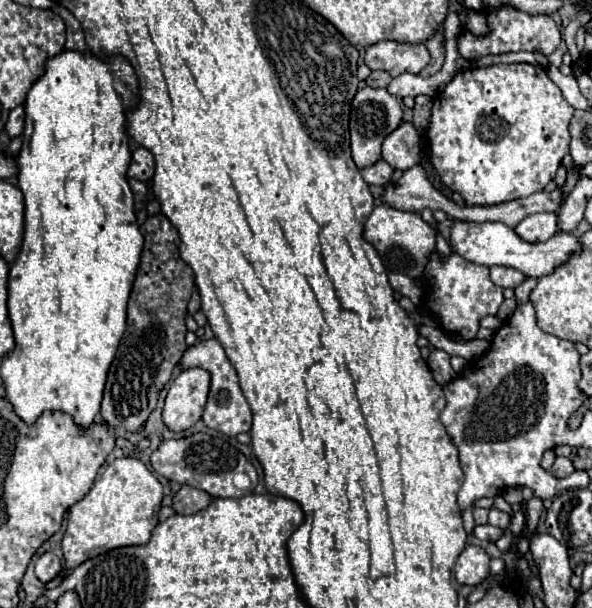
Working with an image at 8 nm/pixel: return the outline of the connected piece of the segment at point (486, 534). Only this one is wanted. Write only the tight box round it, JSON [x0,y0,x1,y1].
[472,524,502,542]

